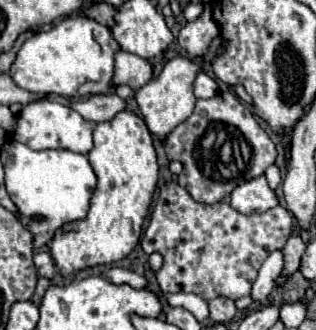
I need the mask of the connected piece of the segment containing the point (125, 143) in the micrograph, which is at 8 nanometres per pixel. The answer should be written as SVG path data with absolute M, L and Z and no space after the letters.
M122 110L112 120L96 124L94 148L88 152L88 160L98 176L90 210L84 220L58 228L50 244L50 254L62 274L74 274L128 256L140 240L144 218L158 184L158 158L152 134L146 122L130 110Z

